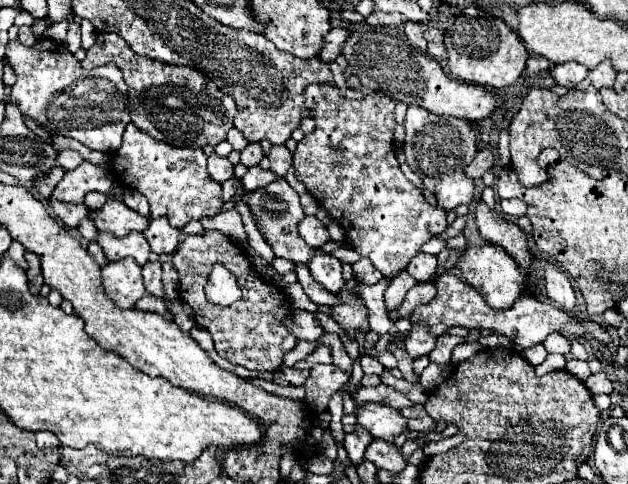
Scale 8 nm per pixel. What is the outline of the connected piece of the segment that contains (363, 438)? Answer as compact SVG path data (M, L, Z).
M356 425L356 431L354 431L354 433L346 435L344 447L346 447L348 457L350 457L350 461L352 461L354 465L358 465L358 463L362 461L364 451L366 451L366 445L370 445L370 441L372 441L370 433L366 433L366 429L362 429L360 425Z

